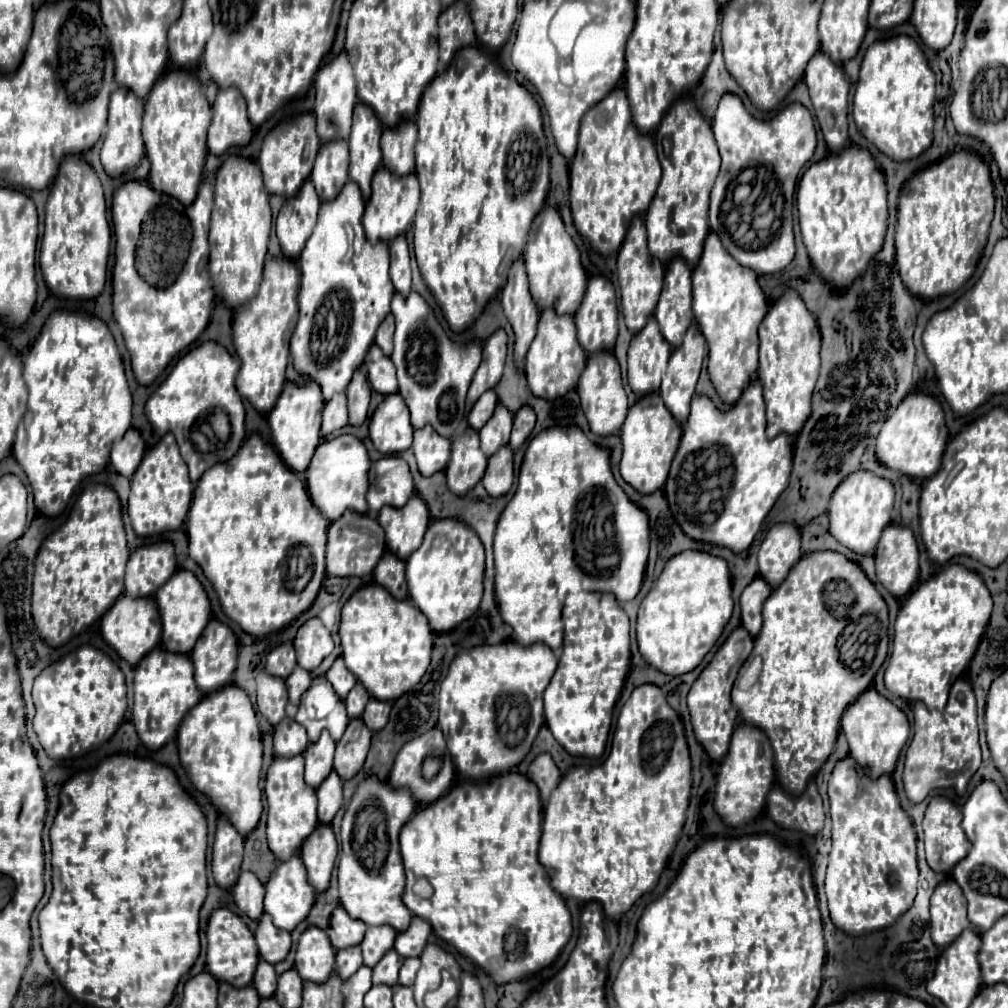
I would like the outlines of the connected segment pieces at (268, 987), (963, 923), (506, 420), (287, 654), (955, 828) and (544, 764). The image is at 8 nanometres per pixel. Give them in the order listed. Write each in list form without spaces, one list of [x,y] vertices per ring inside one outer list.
[[[263,959],[259,961],[255,977],[253,977],[253,987],[259,991],[261,997],[267,997],[267,995],[275,993],[275,989],[277,989],[277,973],[275,973],[271,963],[267,963]]]
[[[945,879],[931,897],[931,937],[935,945],[947,947],[969,925],[963,891],[959,891],[955,879]]]
[[[497,403],[497,409],[493,417],[485,423],[485,427],[479,431],[481,435],[481,449],[487,457],[491,457],[501,445],[509,443],[509,433],[511,433],[511,421],[513,415],[503,403]]]
[[[289,641],[275,645],[267,653],[265,669],[267,669],[267,673],[271,673],[275,677],[287,679],[291,675],[291,671],[295,669],[295,665],[297,665],[297,661],[295,661],[295,649],[293,649],[293,643],[289,643]]]
[[[933,797],[927,805],[925,819],[925,853],[927,863],[933,871],[951,873],[955,863],[959,863],[967,851],[967,835],[961,829],[961,811],[947,797]]]
[[[541,753],[537,755],[537,759],[533,759],[533,763],[529,765],[529,771],[527,771],[527,777],[539,787],[539,793],[541,793],[541,799],[543,803],[549,799],[551,791],[555,789],[555,785],[559,783],[561,779],[561,773],[553,761],[553,757],[549,753]]]

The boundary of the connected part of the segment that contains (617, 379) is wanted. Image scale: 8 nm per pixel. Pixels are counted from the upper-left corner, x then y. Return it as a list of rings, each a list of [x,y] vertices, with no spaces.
[[[601,351],[599,355],[589,355],[587,365],[583,375],[579,377],[577,383],[577,393],[581,397],[581,409],[587,415],[589,427],[595,435],[613,435],[621,429],[625,415],[627,415],[627,393],[623,387],[623,377],[621,377],[621,367],[613,351]]]

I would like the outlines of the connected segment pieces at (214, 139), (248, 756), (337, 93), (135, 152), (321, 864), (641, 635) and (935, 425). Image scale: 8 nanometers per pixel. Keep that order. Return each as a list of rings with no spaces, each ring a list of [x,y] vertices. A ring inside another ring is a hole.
[[[225,87],[213,103],[213,121],[207,135],[207,147],[213,155],[225,153],[233,145],[247,145],[253,125],[247,119],[247,103],[235,87]]]
[[[231,683],[231,687],[223,687],[223,691],[215,691],[215,695],[203,695],[203,699],[183,717],[183,723],[179,727],[179,757],[183,767],[189,771],[191,783],[205,793],[211,803],[217,807],[221,815],[227,815],[229,821],[237,827],[237,831],[245,837],[249,835],[261,817],[263,805],[261,805],[261,731],[255,719],[253,705],[243,689]]]
[[[341,51],[333,61],[329,61],[325,67],[319,69],[315,75],[315,119],[317,119],[317,133],[321,143],[333,141],[333,139],[347,139],[351,129],[351,113],[357,103],[355,95],[355,77],[351,61],[347,59],[347,53]]]
[[[123,87],[111,93],[109,101],[109,119],[107,119],[107,135],[101,149],[101,163],[109,175],[121,175],[123,171],[135,167],[139,159],[145,155],[143,139],[141,139],[141,115],[143,115],[143,101],[135,99],[131,91],[123,91]]]
[[[319,823],[319,827],[315,827],[315,835],[311,835],[307,843],[303,843],[301,859],[307,867],[309,883],[315,887],[317,893],[325,891],[329,887],[331,871],[337,859],[337,841],[331,825]]]
[[[681,551],[673,555],[637,613],[637,643],[643,659],[667,675],[695,669],[715,645],[733,613],[731,577],[723,557],[705,551]]]
[[[909,393],[895,413],[883,423],[877,435],[877,457],[883,465],[905,473],[911,479],[927,479],[941,467],[941,455],[945,451],[949,433],[945,425],[945,415],[939,401],[931,395]]]

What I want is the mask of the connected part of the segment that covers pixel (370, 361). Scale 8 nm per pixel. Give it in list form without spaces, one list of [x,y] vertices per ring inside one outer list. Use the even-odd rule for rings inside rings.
[[[371,345],[369,353],[365,357],[365,373],[375,391],[381,395],[389,395],[397,391],[397,379],[395,379],[395,367],[391,359],[377,347]]]

